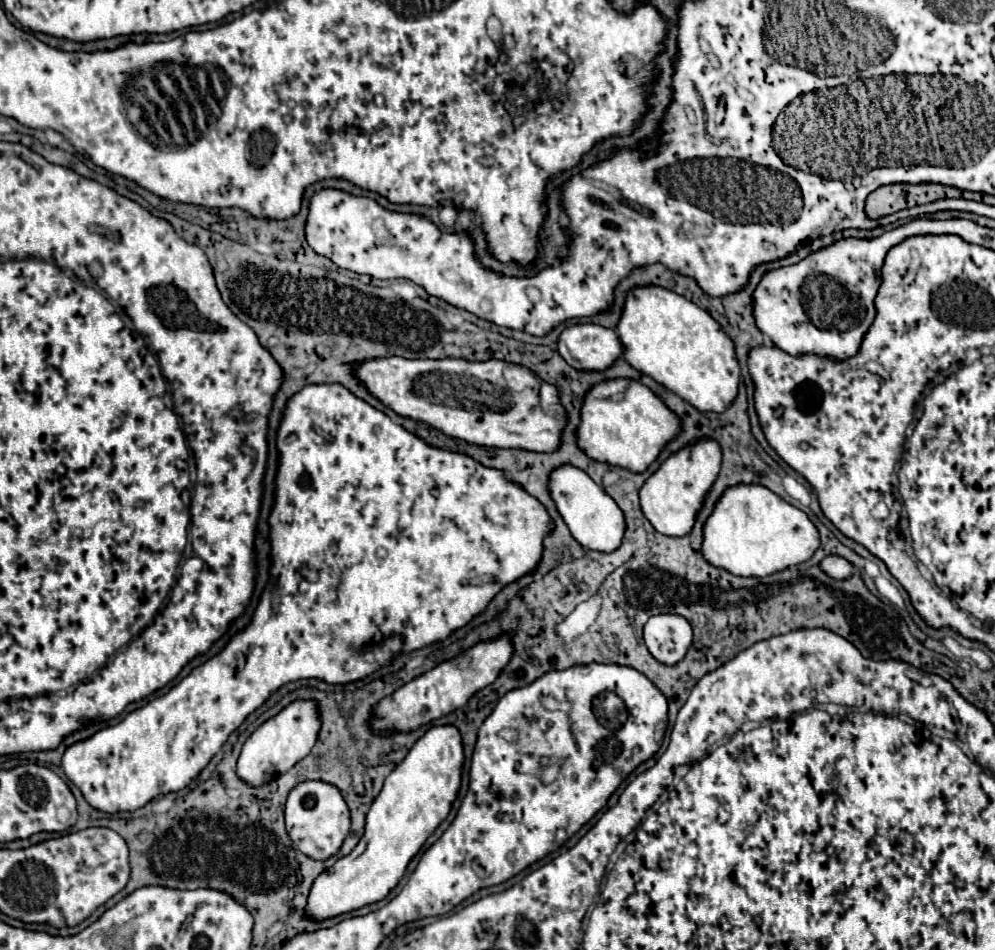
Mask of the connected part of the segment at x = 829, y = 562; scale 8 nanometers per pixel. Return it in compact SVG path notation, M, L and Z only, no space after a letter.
M835 555L825 557L825 559L821 561L821 569L823 569L827 575L831 575L833 579L847 579L847 577L851 577L851 573L853 573L853 565L851 565L849 561L845 561L843 557L835 557Z

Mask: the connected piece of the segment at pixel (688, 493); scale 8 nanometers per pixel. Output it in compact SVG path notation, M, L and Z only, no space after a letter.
M701 437L695 443L667 457L661 463L661 467L643 483L639 491L641 511L659 533L671 535L671 537L683 537L691 531L695 513L701 507L703 495L713 485L719 473L719 461L721 461L719 445L715 445L711 437Z

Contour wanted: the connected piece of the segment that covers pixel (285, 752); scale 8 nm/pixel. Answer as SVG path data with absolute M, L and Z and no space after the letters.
M295 699L275 717L265 721L259 729L255 729L253 735L245 741L237 761L237 775L253 787L263 785L277 775L283 775L297 761L307 757L307 753L317 741L319 729L321 729L319 705L315 705L315 699Z

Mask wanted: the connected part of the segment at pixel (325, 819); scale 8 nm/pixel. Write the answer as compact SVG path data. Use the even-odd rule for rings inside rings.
M303 781L295 785L285 803L287 833L295 847L311 859L329 859L335 855L349 833L349 807L339 789L325 781Z

